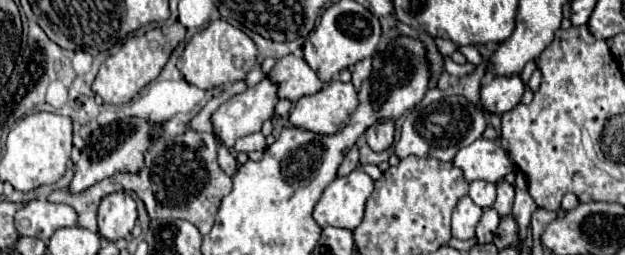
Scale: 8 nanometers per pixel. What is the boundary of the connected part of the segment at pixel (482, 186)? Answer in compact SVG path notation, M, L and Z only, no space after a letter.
M474 181L470 185L470 193L472 201L480 207L490 207L496 201L496 185L488 183L488 181Z

